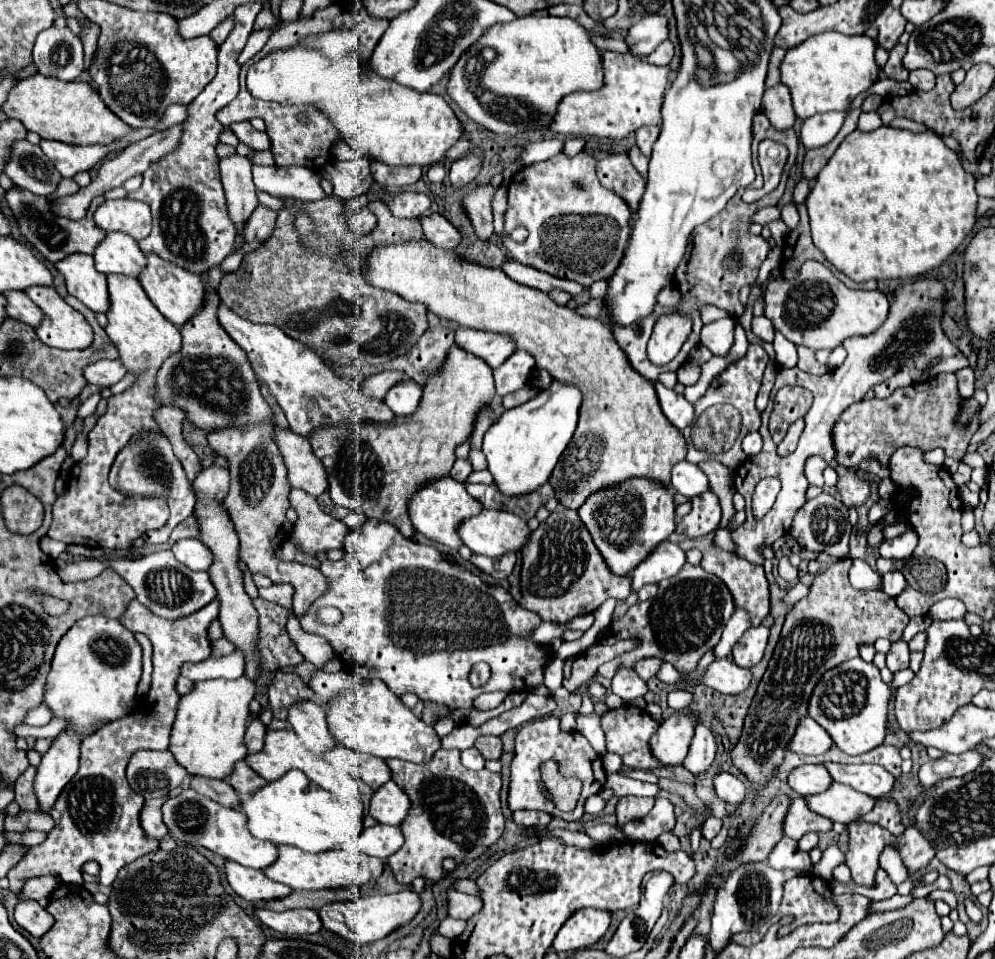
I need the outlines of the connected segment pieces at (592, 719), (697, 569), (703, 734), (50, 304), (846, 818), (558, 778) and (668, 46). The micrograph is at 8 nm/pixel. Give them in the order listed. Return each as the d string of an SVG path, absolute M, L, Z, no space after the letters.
M575 714L577 718L577 732L581 732L589 744L597 750L599 756L603 756L607 750L605 750L605 734L601 730L601 718L597 714L589 714L589 716L581 716L581 714Z
M685 564L677 576L659 582L659 592L655 598L637 602L617 624L613 624L611 632L607 634L609 638L639 638L641 646L627 656L623 654L613 662L603 664L599 674L613 678L617 666L635 666L637 660L643 658L659 658L673 664L679 672L693 672L701 656L707 650L713 650L713 646L719 642L721 632L733 612L735 606L727 586L701 566Z
M699 724L695 728L695 736L691 740L691 748L689 748L689 754L683 762L683 766L691 772L691 774L703 774L711 768L713 760L715 760L715 754L717 754L717 742L715 742L715 734Z
M33 286L25 292L45 314L41 326L35 330L41 342L63 350L85 350L91 346L93 330L89 322L71 308L55 288Z
M837 782L827 792L807 796L805 800L813 812L829 818L831 822L841 822L841 824L859 820L863 814L871 812L875 806L875 800L869 798L867 794L861 794Z
M547 760L541 764L541 778L547 790L555 796L555 804L559 810L563 812L575 810L582 788L582 783L577 778L563 778L553 760Z
M665 40L665 42L661 42L661 44L655 48L653 54L647 56L647 60L649 60L651 64L665 64L665 66L667 66L667 64L671 62L673 54L675 54L673 42L671 42L671 40Z

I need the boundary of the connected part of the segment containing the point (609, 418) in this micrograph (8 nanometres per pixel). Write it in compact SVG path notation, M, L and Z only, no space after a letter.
M407 242L407 244L393 244L393 246L387 246L387 248L381 248L381 250L375 250L373 254L369 254L367 258L367 264L365 264L365 278L377 286L377 288L383 288L383 290L389 290L389 292L395 292L403 298L407 298L409 302L421 302L427 306L427 310L435 312L439 318L445 318L445 320L451 320L451 322L457 322L459 326L471 326L471 328L477 328L477 330L491 330L491 332L499 332L499 334L509 334L515 342L517 342L517 348L529 352L537 366L547 370L551 374L553 380L559 380L559 382L569 382L573 386L577 386L583 394L583 400L581 400L581 410L579 410L579 424L577 424L577 430L569 442L569 446L565 448L565 454L561 456L561 462L555 466L549 482L551 486L555 488L557 492L557 500L565 506L565 508L571 508L571 510L577 510L577 506L581 506L581 502L585 502L585 498L605 486L611 486L611 484L617 484L625 478L631 478L631 476L649 476L653 480L659 480L663 484L669 484L671 482L671 466L677 464L679 460L685 460L685 454L687 454L687 442L683 438L683 434L665 418L665 414L661 412L659 408L659 402L657 402L657 394L655 394L655 386L653 382L649 382L647 378L635 374L633 366L629 366L629 360L625 358L625 352L617 346L615 338L613 338L613 330L607 322L599 320L599 318L587 318L587 316L581 316L577 314L573 308L569 306L559 306L555 304L545 292L541 290L535 290L535 288L527 288L527 286L521 286L517 282L513 282L509 276L505 276L505 272L501 270L495 270L495 268L487 268L487 266L479 266L479 264L471 264L471 262L465 262L461 260L459 256L455 256L453 250L443 250L443 248L435 248L433 244L429 242Z

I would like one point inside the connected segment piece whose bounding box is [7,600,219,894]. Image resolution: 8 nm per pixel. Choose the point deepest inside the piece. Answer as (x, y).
(101, 823)

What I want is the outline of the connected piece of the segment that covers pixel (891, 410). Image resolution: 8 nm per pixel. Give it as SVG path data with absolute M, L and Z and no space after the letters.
M945 372L927 382L897 388L889 398L855 402L833 424L833 446L837 448L835 460L841 466L857 466L863 460L877 460L881 466L889 466L889 454L901 446L915 446L923 452L943 448L945 456L961 460L971 436L979 428L977 414L967 424L957 422L961 406L963 398L957 392L957 376Z

